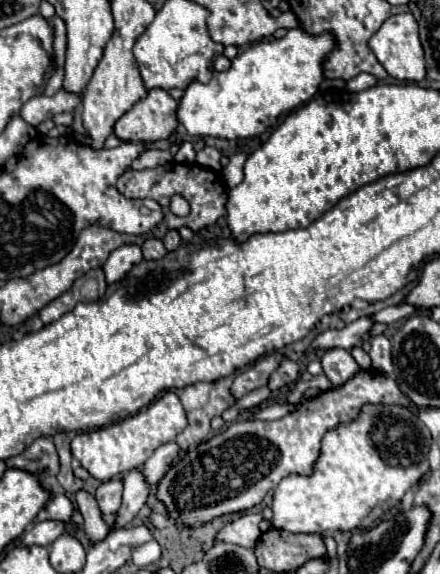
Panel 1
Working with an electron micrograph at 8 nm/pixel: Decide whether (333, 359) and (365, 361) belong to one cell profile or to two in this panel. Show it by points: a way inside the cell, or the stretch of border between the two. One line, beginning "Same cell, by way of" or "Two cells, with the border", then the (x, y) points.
Two cells, with the border (350, 351), (351, 356), (356, 360), (361, 370)

